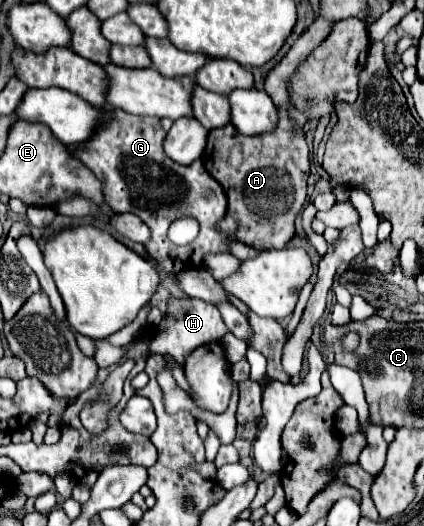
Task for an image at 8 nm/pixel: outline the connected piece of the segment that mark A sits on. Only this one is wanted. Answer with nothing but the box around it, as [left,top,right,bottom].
[202,108,310,250]

